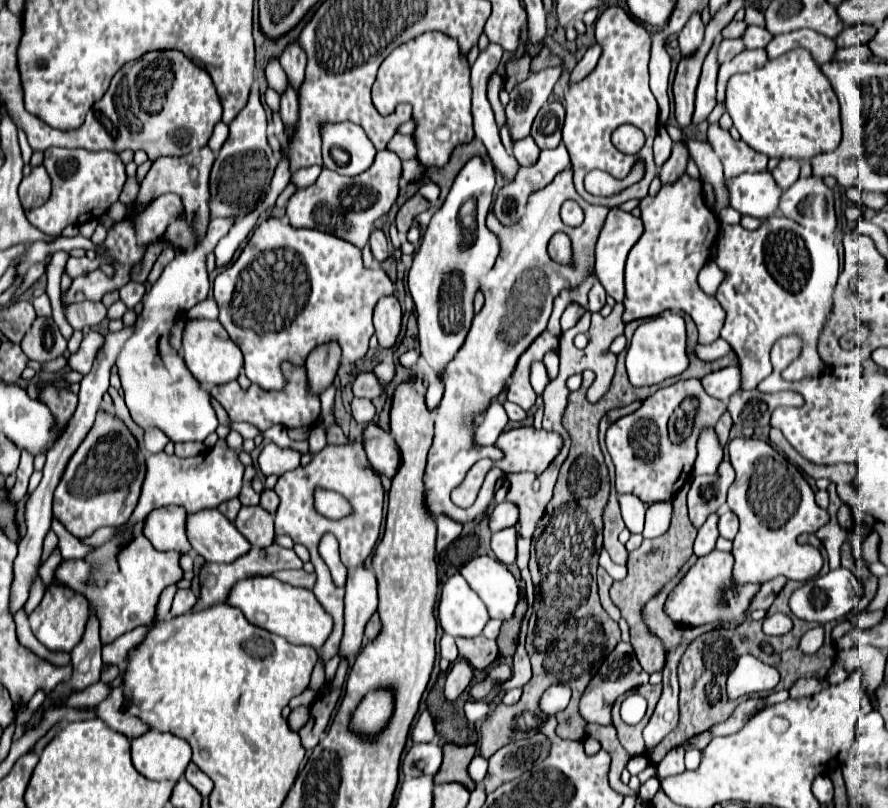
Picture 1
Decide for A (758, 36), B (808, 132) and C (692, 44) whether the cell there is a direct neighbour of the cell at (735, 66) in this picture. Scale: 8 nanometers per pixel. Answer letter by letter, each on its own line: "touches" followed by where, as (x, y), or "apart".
A: touches (755, 48)
B: touches (739, 73)
C: apart

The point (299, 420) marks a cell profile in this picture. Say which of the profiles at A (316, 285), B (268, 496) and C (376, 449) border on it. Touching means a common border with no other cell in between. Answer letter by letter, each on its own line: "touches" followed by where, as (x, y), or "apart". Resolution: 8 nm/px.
A: touches (283, 376)
B: apart
C: apart

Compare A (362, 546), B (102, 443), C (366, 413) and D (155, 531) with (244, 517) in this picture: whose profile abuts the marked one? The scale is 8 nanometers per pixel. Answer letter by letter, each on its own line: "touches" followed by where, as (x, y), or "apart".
A: touches (274, 525)
B: apart
C: apart
D: apart

